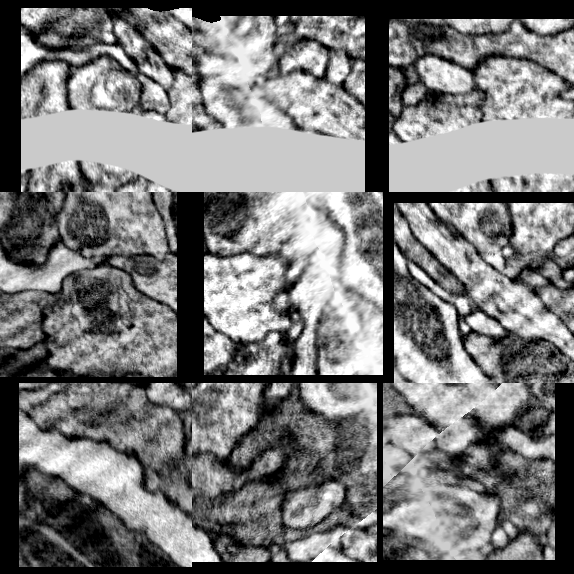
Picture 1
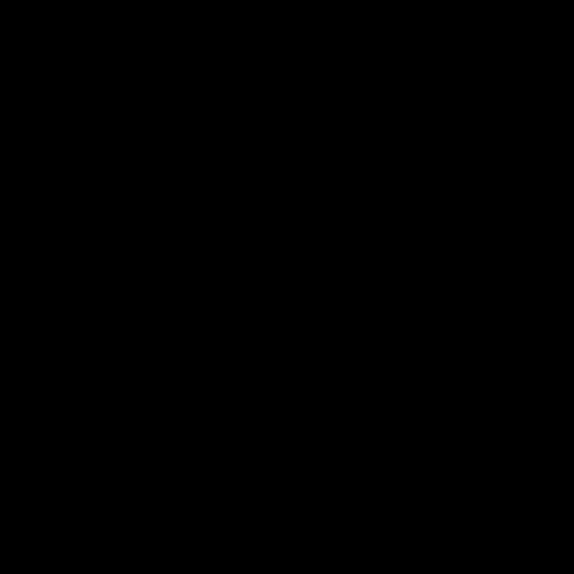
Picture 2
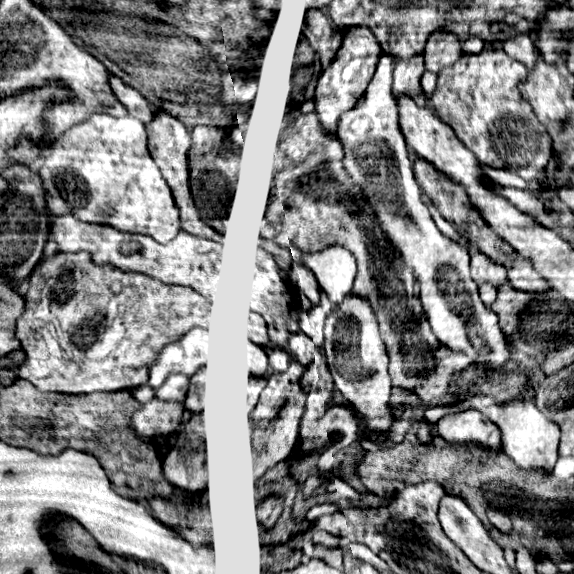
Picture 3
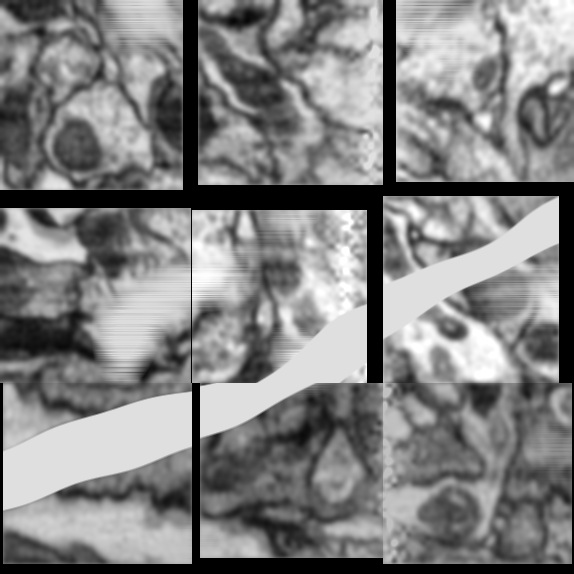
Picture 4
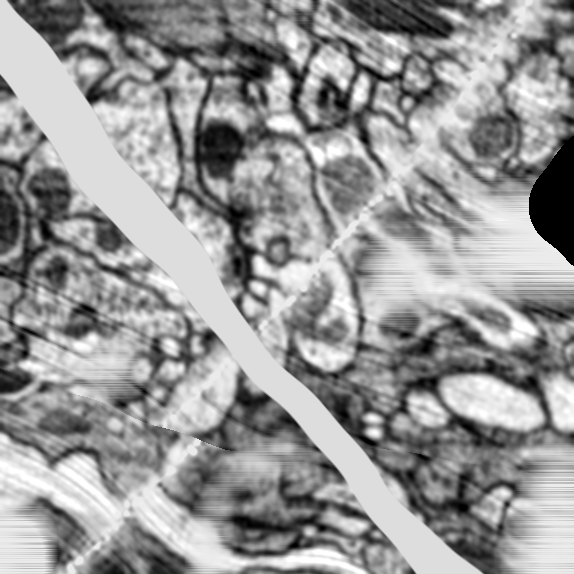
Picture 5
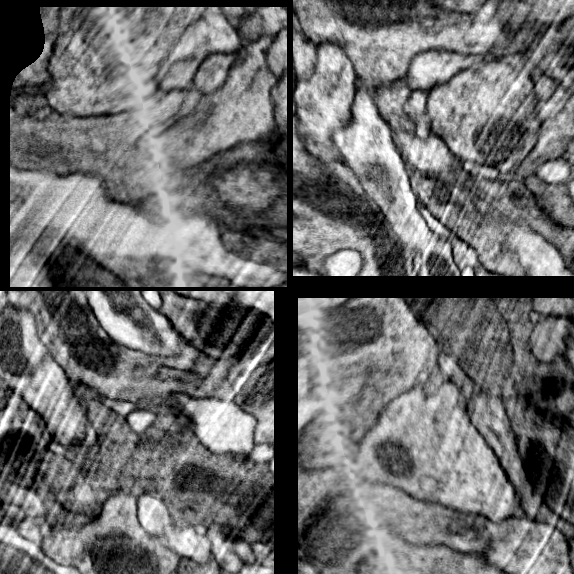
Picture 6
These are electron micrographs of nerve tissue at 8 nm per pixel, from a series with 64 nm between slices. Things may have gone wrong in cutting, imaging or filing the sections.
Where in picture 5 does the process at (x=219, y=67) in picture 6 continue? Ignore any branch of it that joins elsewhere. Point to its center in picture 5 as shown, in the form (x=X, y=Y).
(x=153, y=397)

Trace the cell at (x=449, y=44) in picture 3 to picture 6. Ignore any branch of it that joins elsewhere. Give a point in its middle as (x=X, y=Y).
(x=430, y=67)

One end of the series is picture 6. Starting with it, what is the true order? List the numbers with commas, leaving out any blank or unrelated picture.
6, 3, 5, 1, 4

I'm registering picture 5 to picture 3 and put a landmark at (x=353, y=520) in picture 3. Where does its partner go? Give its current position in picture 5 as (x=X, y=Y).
(x=384, y=561)

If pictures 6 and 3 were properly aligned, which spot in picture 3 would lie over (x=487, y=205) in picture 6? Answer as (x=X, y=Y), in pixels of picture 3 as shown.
(x=517, y=218)

